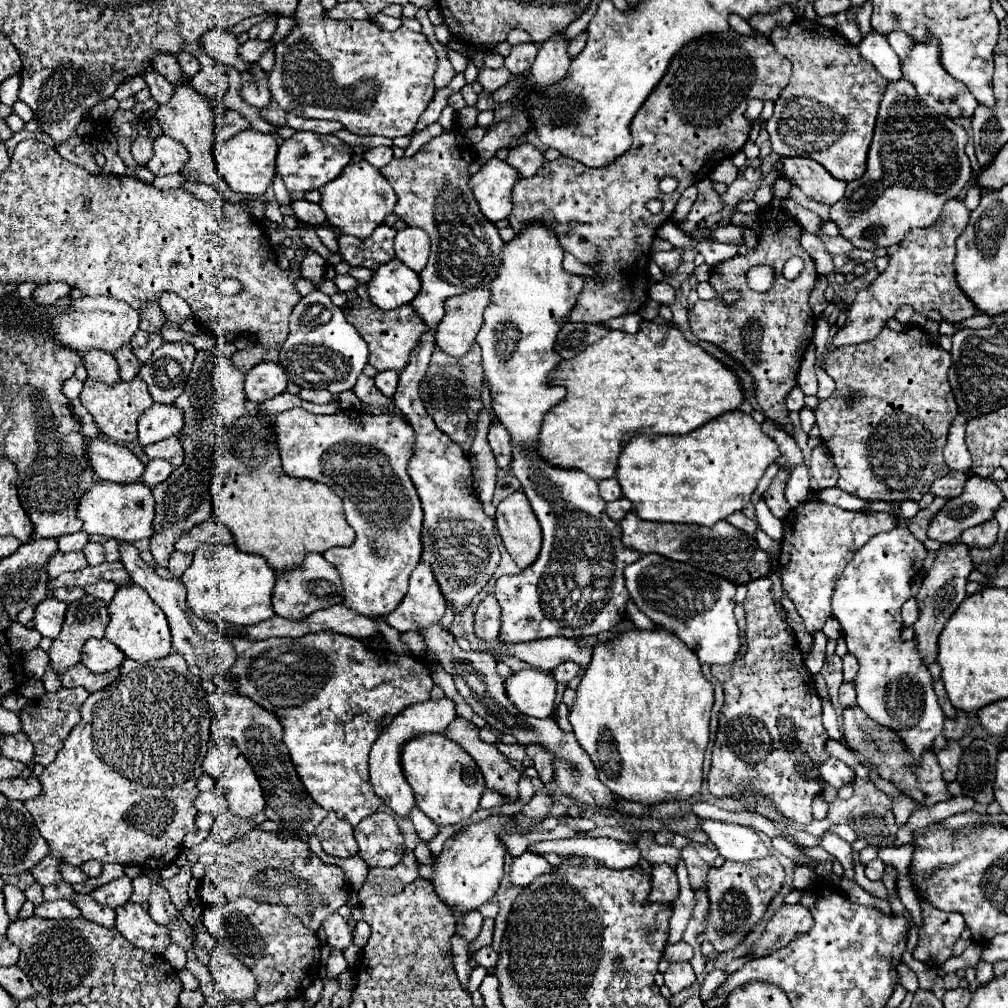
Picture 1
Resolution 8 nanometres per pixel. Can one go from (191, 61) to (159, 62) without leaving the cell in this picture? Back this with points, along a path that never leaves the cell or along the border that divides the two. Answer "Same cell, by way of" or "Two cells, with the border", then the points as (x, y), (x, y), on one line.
Two cells, with the border (177, 57), (177, 60), (181, 65), (181, 70), (184, 72), (185, 80)

